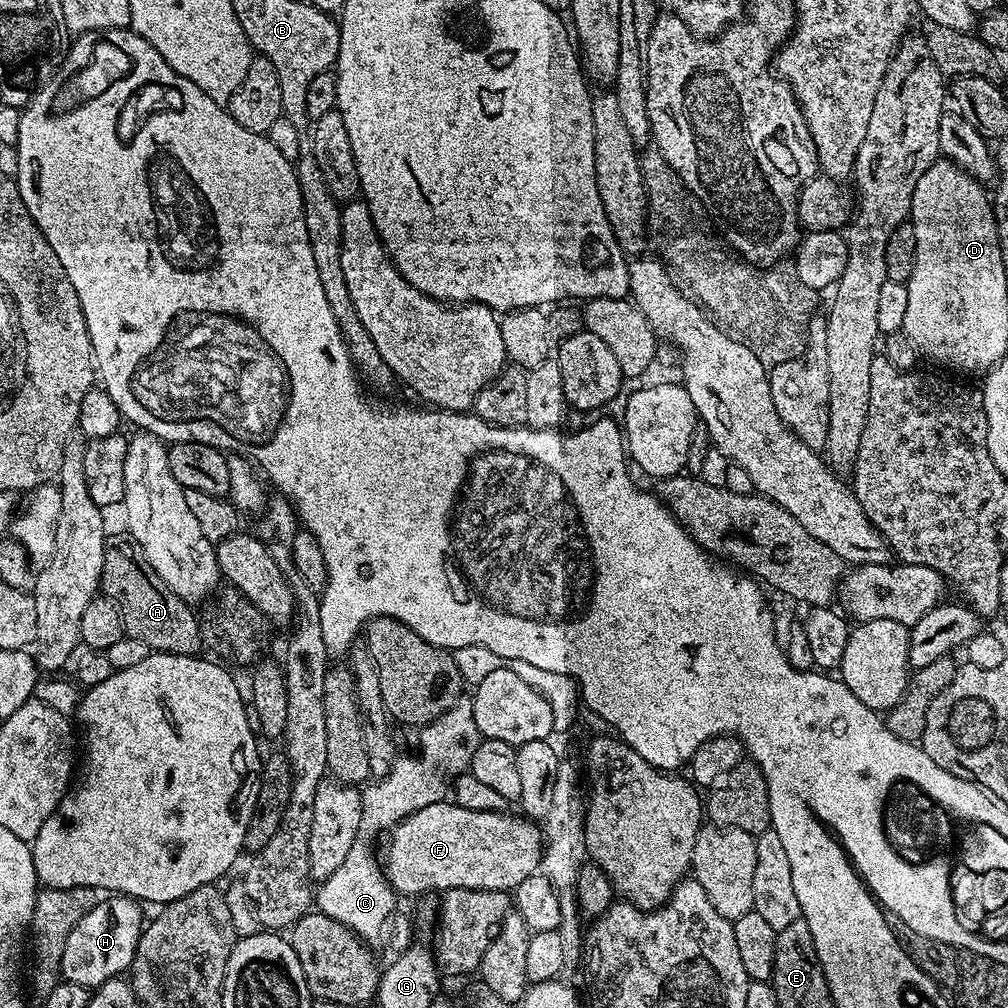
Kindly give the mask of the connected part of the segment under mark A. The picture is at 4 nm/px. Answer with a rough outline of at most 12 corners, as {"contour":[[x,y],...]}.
{"contour":[[127,535],[105,542],[99,591],[124,635],[195,656],[200,626]]}

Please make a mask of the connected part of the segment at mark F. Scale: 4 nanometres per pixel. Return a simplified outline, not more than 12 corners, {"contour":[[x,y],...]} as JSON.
{"contour":[[447,799],[391,829],[392,891],[515,890],[539,823]]}

